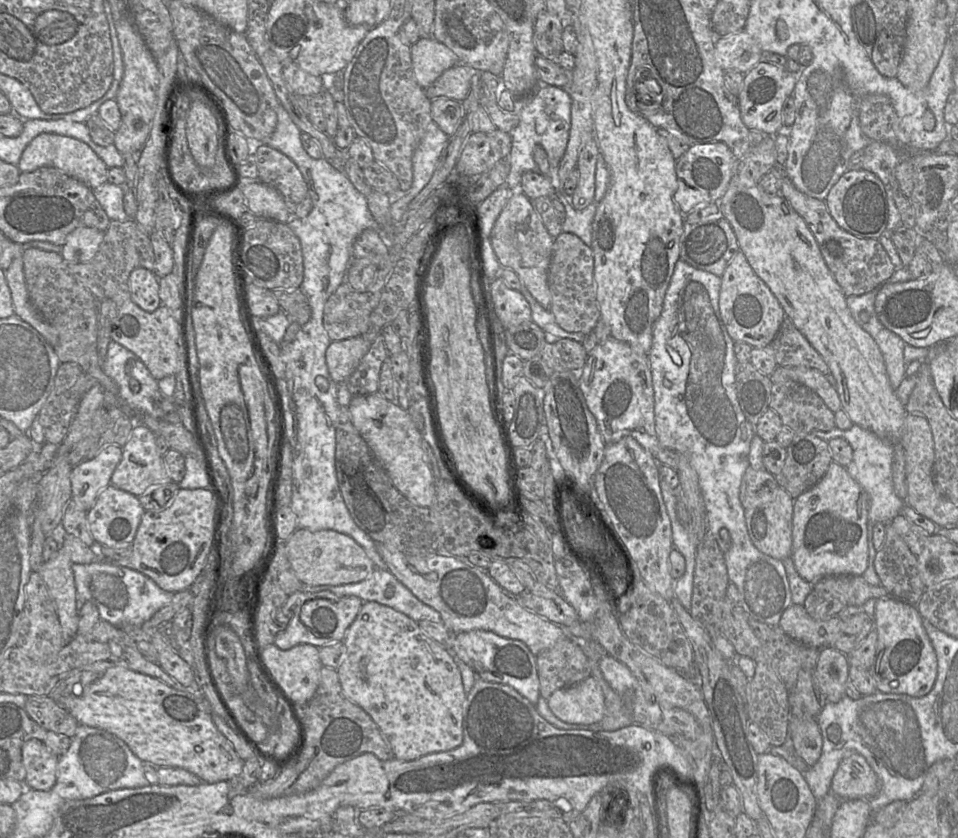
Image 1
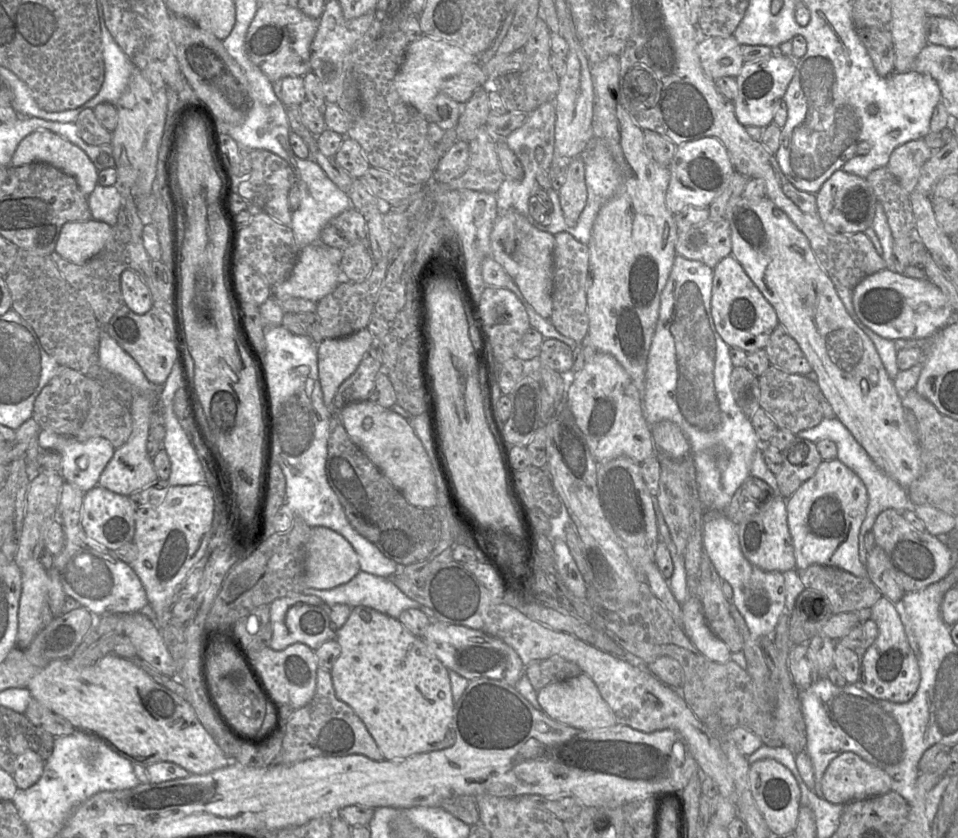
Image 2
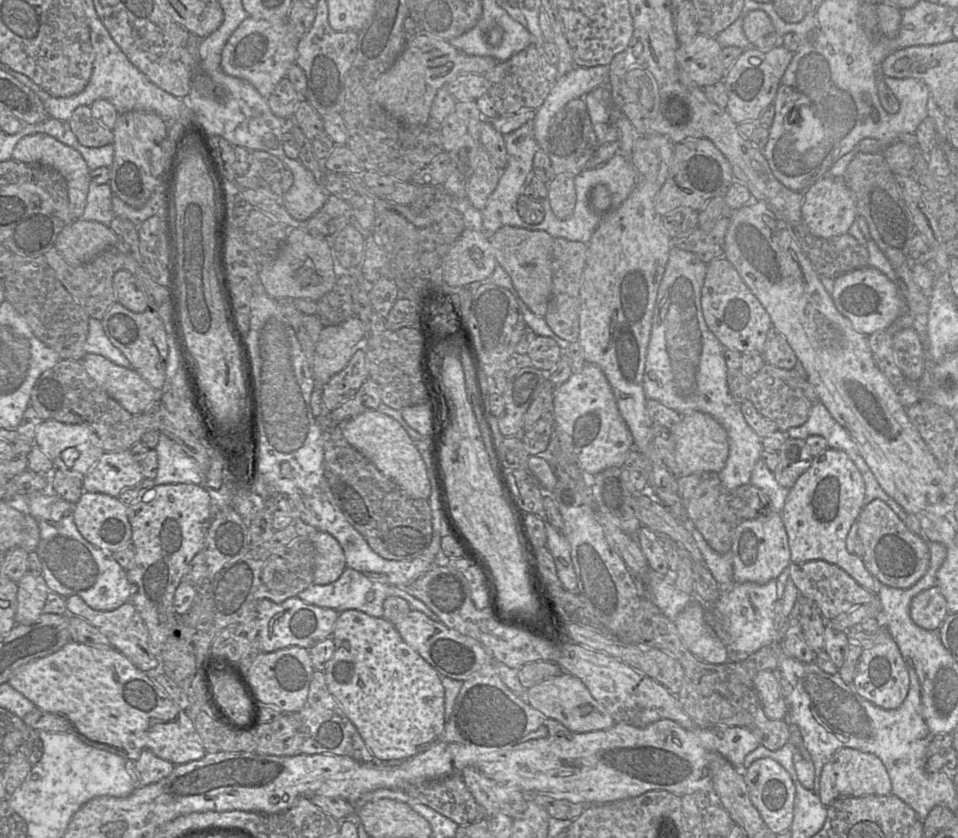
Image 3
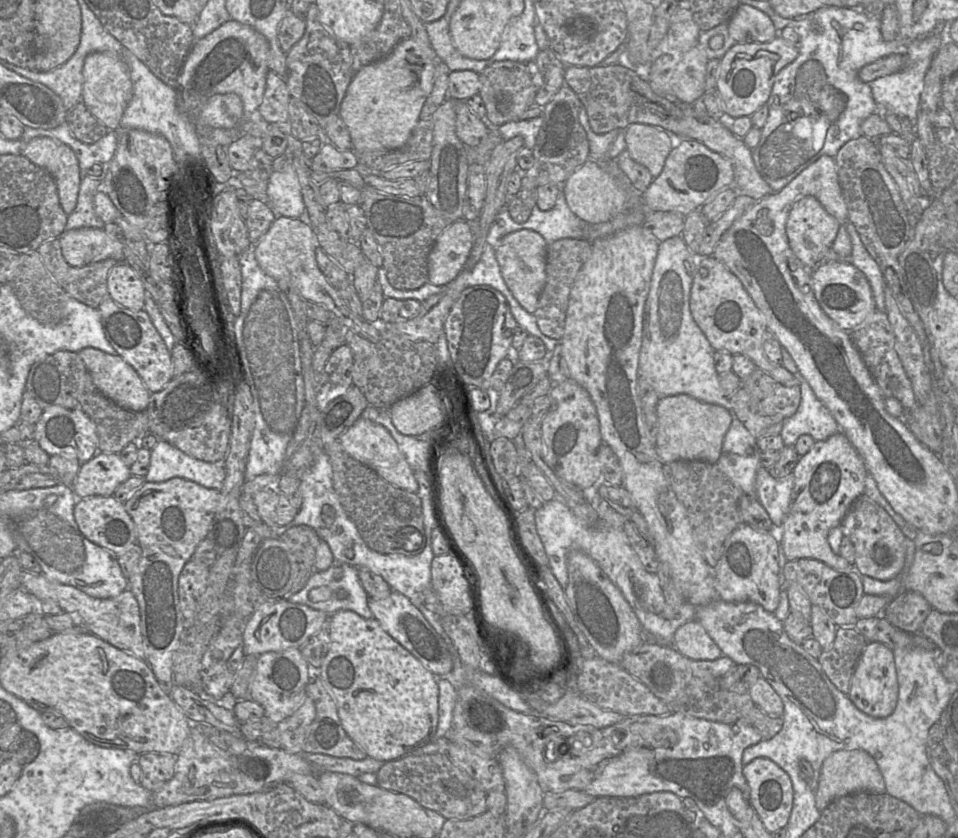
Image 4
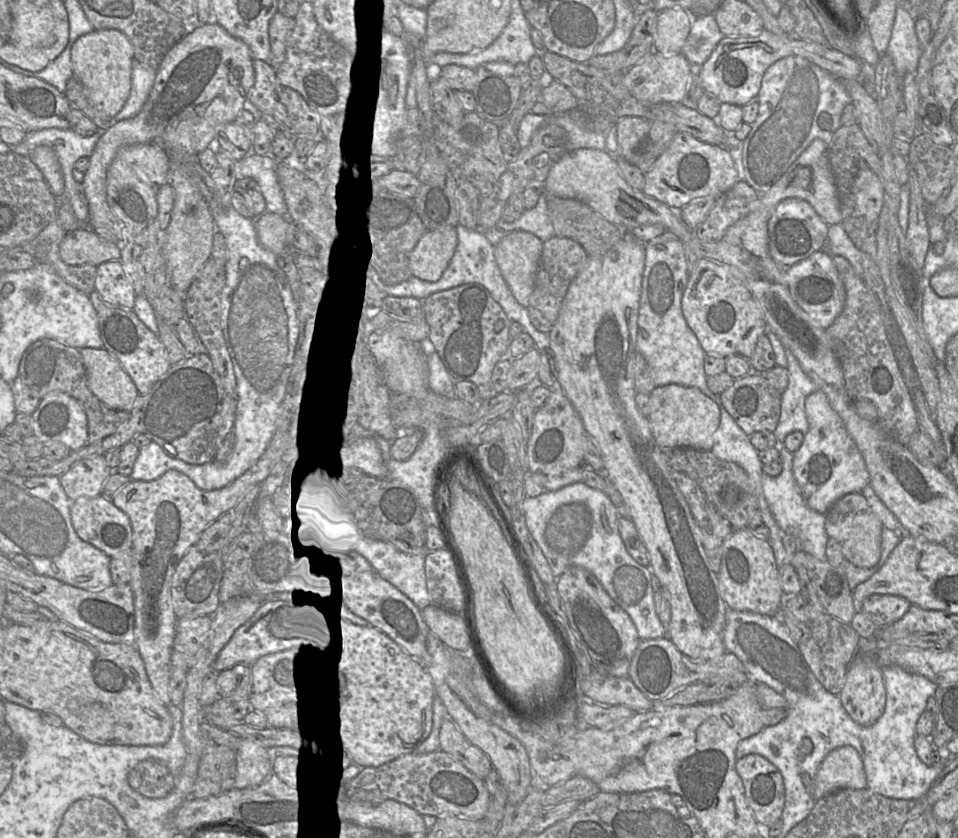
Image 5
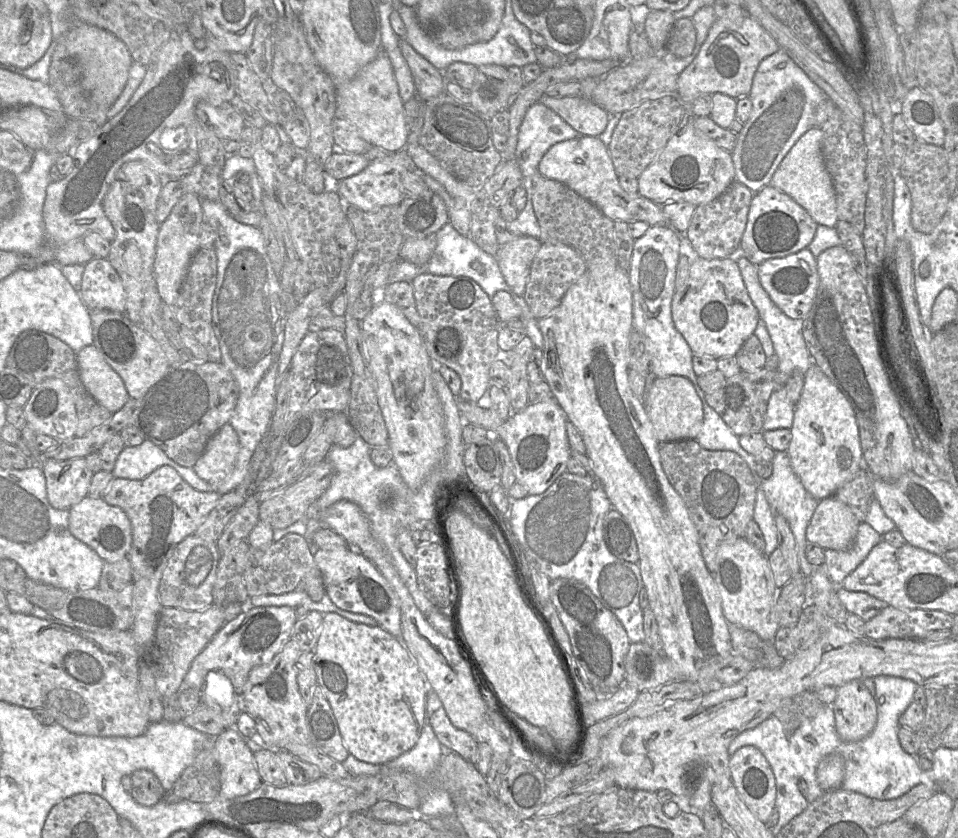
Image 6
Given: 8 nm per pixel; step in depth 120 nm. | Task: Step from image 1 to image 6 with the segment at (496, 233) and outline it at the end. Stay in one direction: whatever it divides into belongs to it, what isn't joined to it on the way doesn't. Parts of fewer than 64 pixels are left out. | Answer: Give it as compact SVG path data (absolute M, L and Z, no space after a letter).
M521 236L499 247L497 261L505 281L519 296L524 296L532 261L542 243L539 239Z

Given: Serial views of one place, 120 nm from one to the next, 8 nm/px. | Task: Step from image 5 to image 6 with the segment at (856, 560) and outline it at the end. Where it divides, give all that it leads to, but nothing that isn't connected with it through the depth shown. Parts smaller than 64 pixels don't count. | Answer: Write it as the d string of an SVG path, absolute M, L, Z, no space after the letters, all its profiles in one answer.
M830 496L819 501L806 538L824 549L845 550L853 544L860 523L845 503Z

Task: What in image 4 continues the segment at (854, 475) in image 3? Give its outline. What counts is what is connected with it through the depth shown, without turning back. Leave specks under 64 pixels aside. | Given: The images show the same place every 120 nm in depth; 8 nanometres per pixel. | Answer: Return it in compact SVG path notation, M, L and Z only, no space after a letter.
M840 431L823 441L815 441L812 448L800 456L793 470L794 488L788 514L776 533L788 559L816 559L835 570L851 572L854 566L834 553L828 542L831 529L840 526L854 501L864 494L866 465L846 435Z

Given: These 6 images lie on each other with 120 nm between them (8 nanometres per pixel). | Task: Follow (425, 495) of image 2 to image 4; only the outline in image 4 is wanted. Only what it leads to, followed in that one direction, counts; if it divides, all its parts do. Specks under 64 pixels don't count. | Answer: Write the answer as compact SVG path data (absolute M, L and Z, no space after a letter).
M361 417L338 439L351 457L373 469L381 478L398 488L417 493L419 484L414 471L399 449L396 440L384 426Z

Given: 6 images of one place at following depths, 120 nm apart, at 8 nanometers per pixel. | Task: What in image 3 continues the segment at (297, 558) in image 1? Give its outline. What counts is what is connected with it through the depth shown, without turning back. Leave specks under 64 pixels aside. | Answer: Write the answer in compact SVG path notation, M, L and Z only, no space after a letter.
M318 531L315 536L313 583L330 584L340 577L346 567L339 542L331 534Z

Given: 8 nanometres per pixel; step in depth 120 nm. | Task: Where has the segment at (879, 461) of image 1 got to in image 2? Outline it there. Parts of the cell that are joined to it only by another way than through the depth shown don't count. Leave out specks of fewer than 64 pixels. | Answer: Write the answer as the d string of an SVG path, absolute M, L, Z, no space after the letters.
M826 418L815 427L802 430L796 436L818 442L822 439L830 439L837 445L837 458L854 471L863 481L868 492L868 506L865 519L859 532L859 559L865 566L867 565L868 552L864 544L864 536L872 529L878 515L886 509L894 509L903 514L907 510L915 512L913 502L909 499L908 488L903 488L897 481L882 471L868 455L863 446L855 439L852 433L837 418Z

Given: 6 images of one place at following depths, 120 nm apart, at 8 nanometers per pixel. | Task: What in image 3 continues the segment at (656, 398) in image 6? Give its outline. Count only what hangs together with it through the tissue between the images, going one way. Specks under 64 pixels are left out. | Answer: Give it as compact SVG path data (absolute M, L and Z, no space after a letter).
M694 411L682 415L681 420L673 426L675 437L675 460L681 476L687 476L697 472L719 473L725 466L729 455L729 439L725 428L712 416Z

